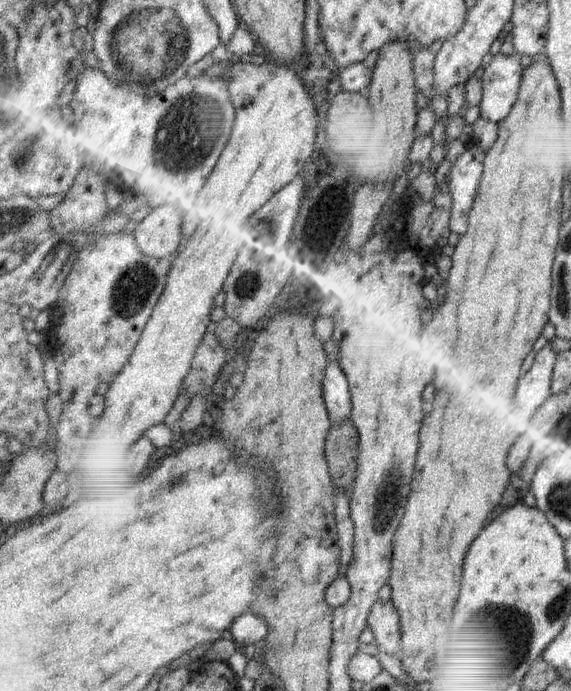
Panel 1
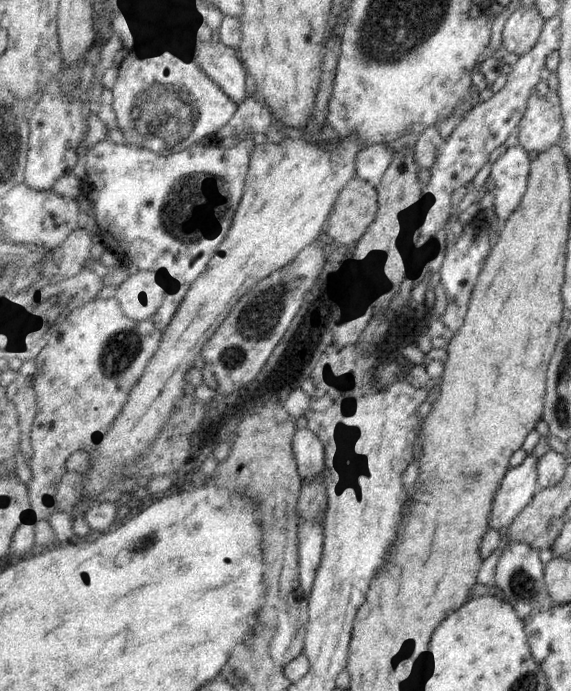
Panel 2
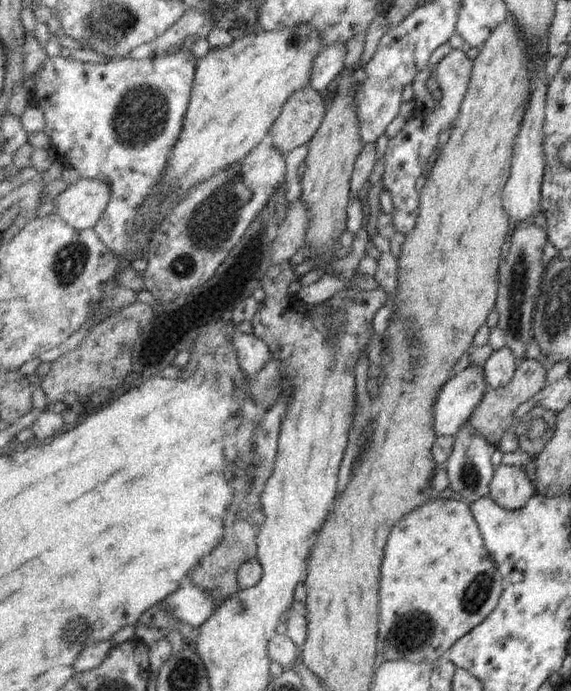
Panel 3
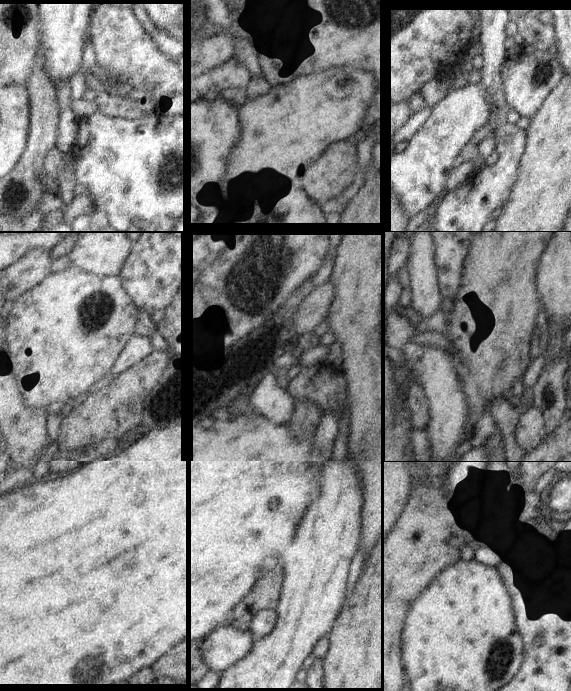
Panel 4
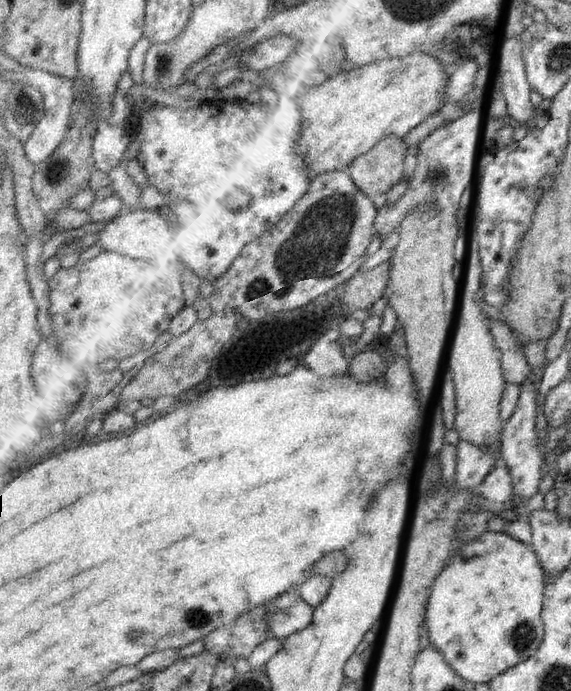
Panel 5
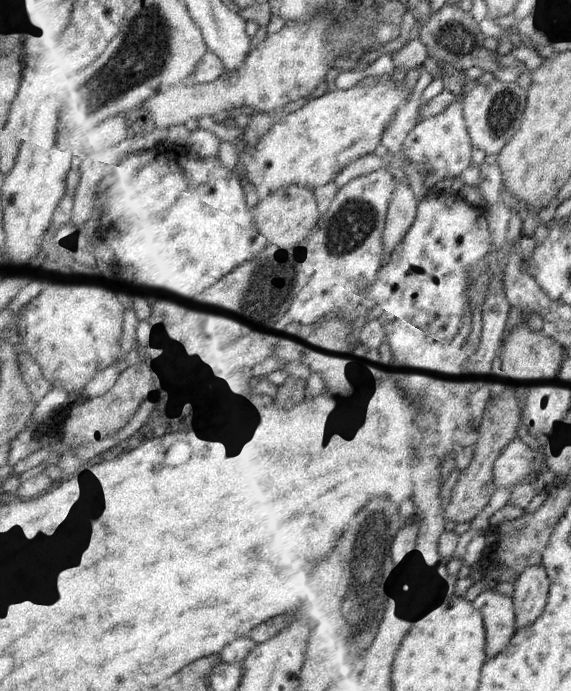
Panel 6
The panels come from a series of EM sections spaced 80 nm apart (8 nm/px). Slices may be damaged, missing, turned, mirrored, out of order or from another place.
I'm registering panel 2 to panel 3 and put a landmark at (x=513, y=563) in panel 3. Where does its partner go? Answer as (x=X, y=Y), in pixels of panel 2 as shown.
(x=558, y=663)

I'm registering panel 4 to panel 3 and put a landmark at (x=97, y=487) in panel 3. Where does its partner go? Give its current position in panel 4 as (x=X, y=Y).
(x=114, y=527)

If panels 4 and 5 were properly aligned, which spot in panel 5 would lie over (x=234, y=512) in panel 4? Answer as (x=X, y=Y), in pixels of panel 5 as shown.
(x=287, y=482)

